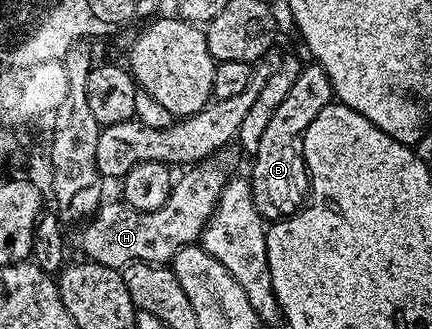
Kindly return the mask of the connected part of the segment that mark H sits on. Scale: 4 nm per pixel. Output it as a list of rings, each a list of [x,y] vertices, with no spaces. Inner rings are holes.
[[[213,161],[188,168],[185,176],[178,178],[173,185],[173,192],[159,209],[140,211],[130,203],[102,202],[97,212],[88,220],[81,231],[81,251],[86,260],[124,269],[131,263],[168,264],[179,253],[181,247],[192,247],[198,242],[217,207],[219,197],[227,182],[224,175]]]

